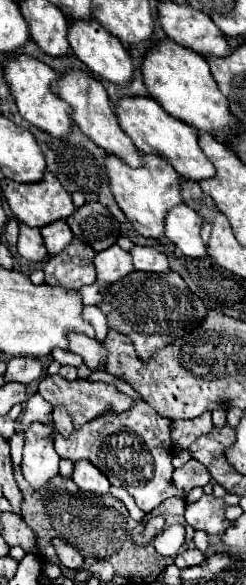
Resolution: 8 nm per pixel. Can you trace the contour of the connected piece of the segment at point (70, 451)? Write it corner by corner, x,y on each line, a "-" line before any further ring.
33,394
25,410
21,414
21,426
27,430
33,422
41,422
45,426
51,426
55,432
55,450
61,458
71,460
73,464
79,460
89,460
93,466
97,466
107,480
113,486
125,488
137,502
137,506
143,512
151,512
157,508
163,500
177,496
177,490
173,486
171,474
173,474
173,464
171,464
171,438
169,438
169,426
171,422
167,418
161,418
153,406
149,406
143,400
135,400
133,406
125,412
107,412
101,414
101,418
95,418
81,428
75,428
69,438
65,438
57,428
53,426
51,420
51,404
41,396

